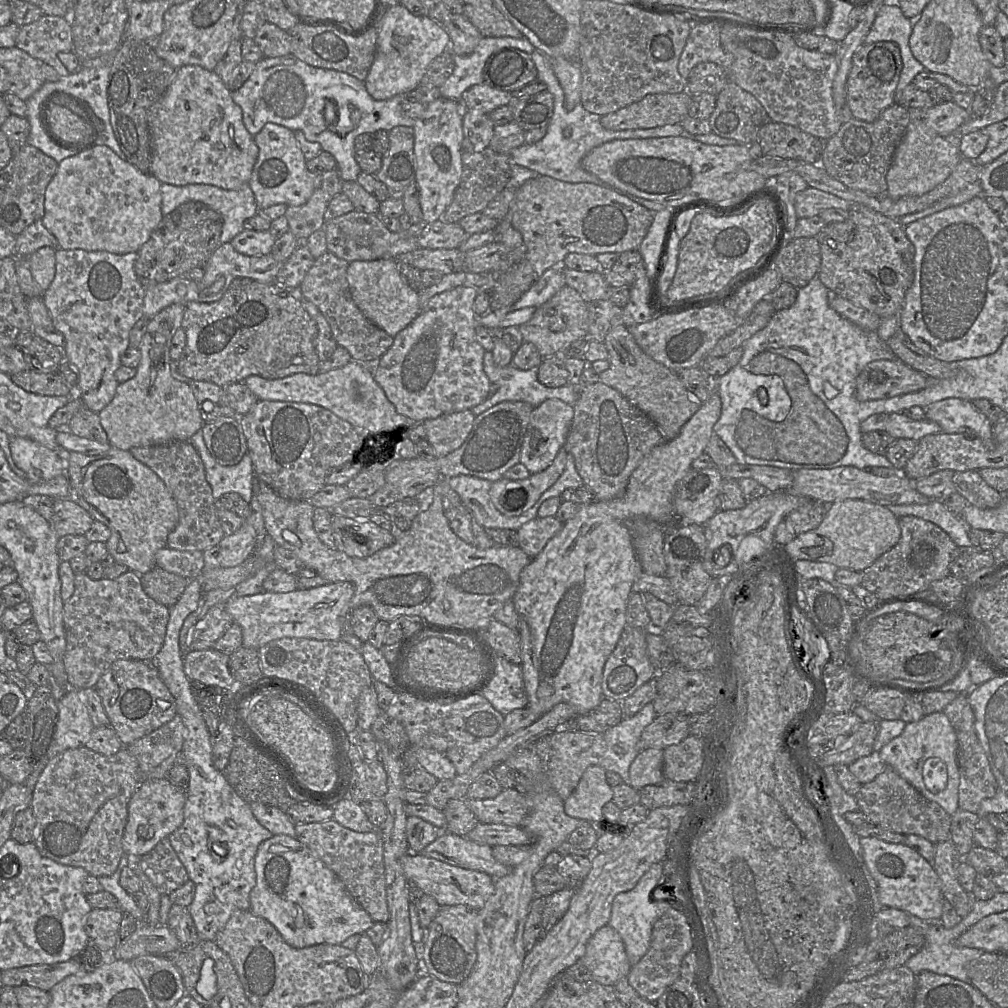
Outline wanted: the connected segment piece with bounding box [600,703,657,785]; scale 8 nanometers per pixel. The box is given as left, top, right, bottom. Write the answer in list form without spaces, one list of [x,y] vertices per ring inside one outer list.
[[[652,703],[646,704],[632,717],[623,717],[604,735],[606,750],[600,762],[605,771],[616,772],[623,783],[630,785],[629,768],[639,754],[638,742],[643,730],[656,718]]]

